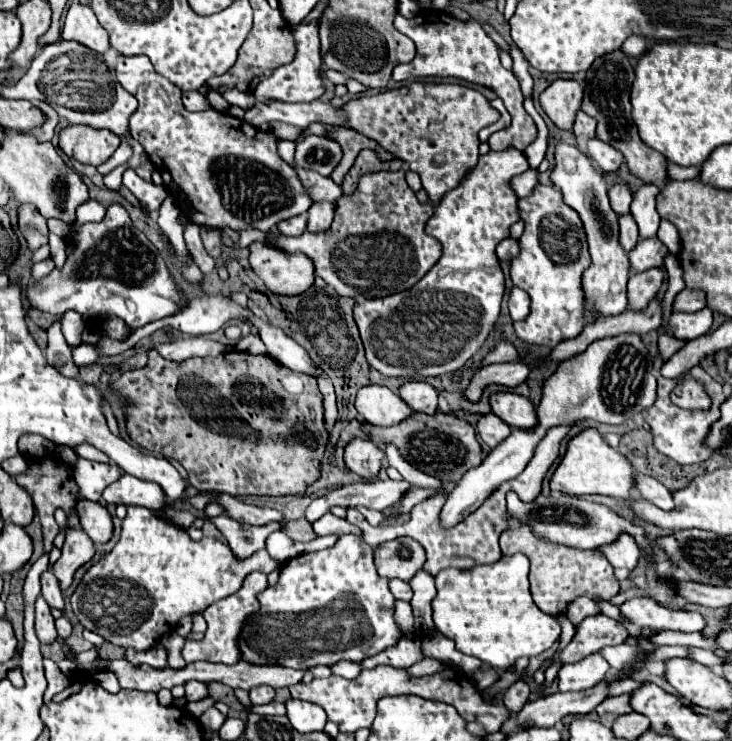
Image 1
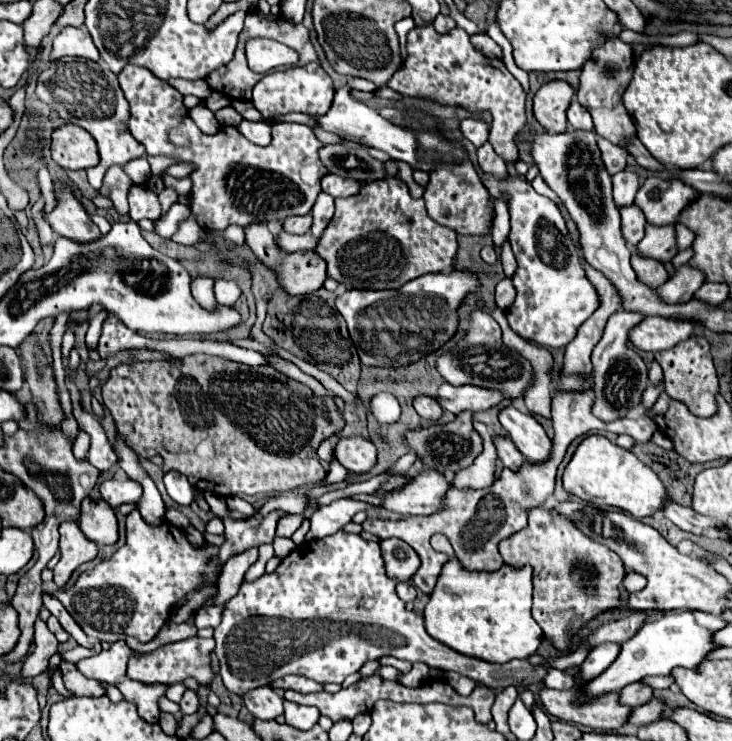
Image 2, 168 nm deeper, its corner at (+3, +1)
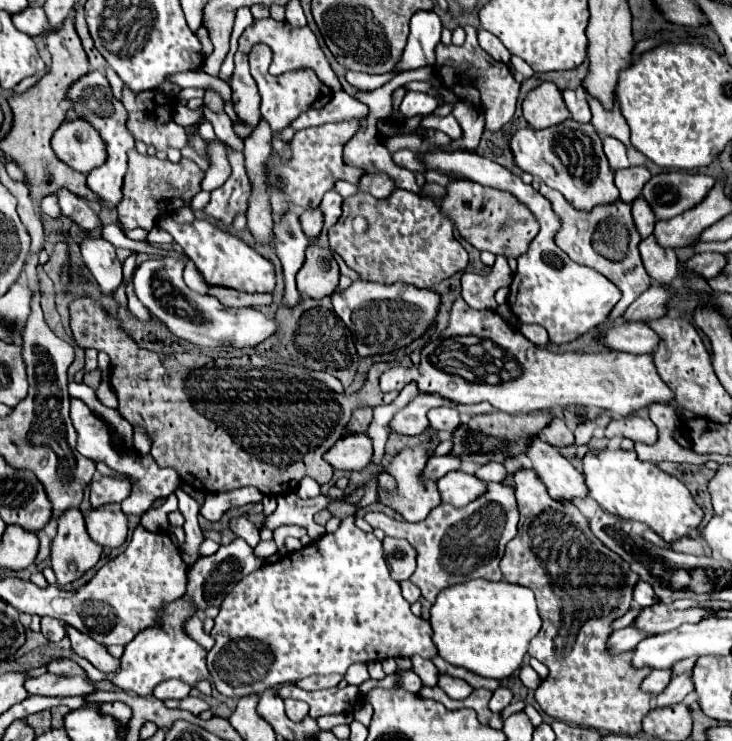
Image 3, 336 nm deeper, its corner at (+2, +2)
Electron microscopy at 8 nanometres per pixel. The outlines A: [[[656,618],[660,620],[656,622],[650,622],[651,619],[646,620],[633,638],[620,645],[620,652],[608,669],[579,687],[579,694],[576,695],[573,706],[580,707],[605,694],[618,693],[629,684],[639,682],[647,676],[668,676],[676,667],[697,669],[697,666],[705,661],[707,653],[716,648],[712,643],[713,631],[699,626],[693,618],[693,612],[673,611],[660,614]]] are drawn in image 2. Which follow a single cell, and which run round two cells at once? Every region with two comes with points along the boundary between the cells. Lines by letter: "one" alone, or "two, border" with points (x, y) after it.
A: one

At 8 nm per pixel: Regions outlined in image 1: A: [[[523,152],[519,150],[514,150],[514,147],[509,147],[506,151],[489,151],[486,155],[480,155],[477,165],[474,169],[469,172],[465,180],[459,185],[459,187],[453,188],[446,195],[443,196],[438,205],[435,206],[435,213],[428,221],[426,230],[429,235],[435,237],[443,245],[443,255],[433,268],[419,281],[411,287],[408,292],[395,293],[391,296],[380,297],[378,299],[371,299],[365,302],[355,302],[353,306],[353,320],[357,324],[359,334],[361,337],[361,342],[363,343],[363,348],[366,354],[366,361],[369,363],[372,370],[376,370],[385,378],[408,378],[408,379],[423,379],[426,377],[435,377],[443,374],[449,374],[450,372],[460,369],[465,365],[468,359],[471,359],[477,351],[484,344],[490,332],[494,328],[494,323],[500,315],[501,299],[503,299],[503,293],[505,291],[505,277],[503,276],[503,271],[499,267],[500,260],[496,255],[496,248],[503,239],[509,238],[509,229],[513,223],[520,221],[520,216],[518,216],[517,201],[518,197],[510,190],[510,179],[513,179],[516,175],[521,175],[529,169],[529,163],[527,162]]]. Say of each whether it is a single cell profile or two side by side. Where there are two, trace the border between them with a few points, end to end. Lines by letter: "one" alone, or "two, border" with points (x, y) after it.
A: one

